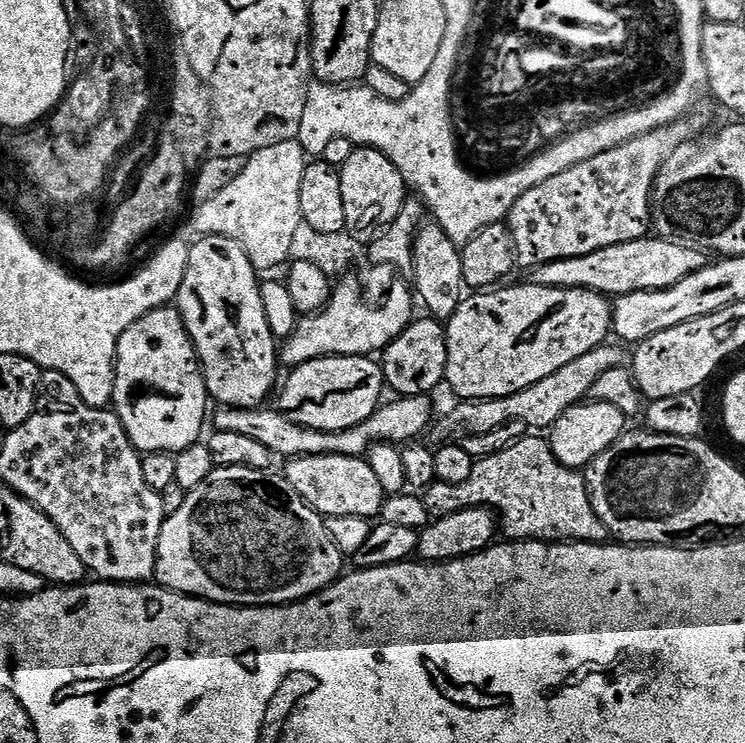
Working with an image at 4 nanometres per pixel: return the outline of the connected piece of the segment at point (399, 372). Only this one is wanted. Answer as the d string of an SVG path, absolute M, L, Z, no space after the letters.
M431 318L423 319L413 319L408 329L398 334L398 338L391 340L382 353L385 385L391 391L393 388L396 391L393 393L397 397L428 396L439 384L445 383L448 333L441 321Z

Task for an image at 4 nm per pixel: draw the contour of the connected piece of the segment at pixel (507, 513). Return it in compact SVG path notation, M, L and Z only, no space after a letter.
M529 434L522 437L517 444L502 450L498 454L481 456L476 460L470 478L458 486L450 486L437 480L429 488L423 489L422 499L429 517L449 516L463 508L491 508L502 517L502 532L509 541L543 540L545 542L583 542L585 544L602 544L609 539L607 526L594 514L590 502L588 484L577 469L562 466L554 458L554 450L547 439L540 434Z

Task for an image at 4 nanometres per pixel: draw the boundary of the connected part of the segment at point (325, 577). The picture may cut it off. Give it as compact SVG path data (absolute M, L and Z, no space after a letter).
M213 467L210 478L185 495L178 514L165 519L158 538L154 580L161 588L197 596L211 604L270 608L295 604L323 592L341 579L344 564L346 558L326 534L324 517L294 494L283 475L275 476L272 470L262 468Z

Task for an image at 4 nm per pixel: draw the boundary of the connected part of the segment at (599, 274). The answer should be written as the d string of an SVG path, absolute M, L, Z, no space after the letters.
M645 238L622 242L618 246L606 246L602 250L594 250L594 254L582 254L582 258L562 258L558 262L544 264L531 273L530 280L533 284L547 288L581 288L615 298L674 286L682 282L682 278L702 270L706 263L704 256L701 249L694 248L691 244Z

